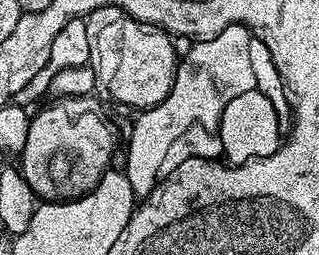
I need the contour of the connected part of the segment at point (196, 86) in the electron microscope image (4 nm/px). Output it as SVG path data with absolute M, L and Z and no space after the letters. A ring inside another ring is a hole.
M239 23L227 25L210 38L194 41L190 51L176 67L170 94L157 105L140 111L131 128L129 146L125 148L123 171L129 178L136 199L147 198L159 182L160 170L175 142L197 124L207 130L216 129L228 97L256 89L250 63L249 29ZM214 76L225 92L222 94Z

